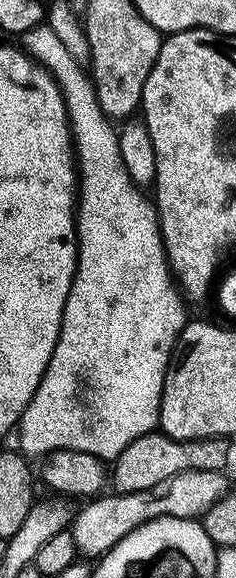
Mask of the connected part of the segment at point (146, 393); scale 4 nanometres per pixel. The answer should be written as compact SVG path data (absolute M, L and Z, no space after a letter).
M49 29L23 34L17 42L18 56L44 82L48 82L47 87L62 119L68 176L76 188L78 267L64 304L62 331L52 352L52 360L40 380L40 388L36 388L36 396L32 396L28 408L22 413L16 434L22 437L20 450L26 456L45 456L52 450L79 450L103 460L113 460L128 448L132 440L151 433L158 426L166 372L188 315L182 307L183 295L166 262L166 245L162 242L162 229L158 227L158 211L126 172L115 127L110 127L91 83L76 74L76 68L72 68L71 61L64 56L56 36Z

